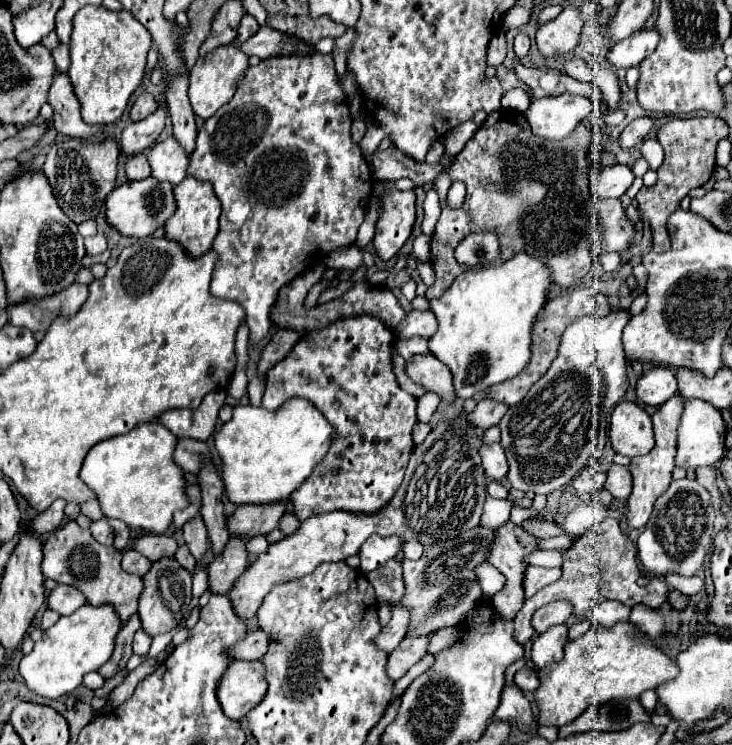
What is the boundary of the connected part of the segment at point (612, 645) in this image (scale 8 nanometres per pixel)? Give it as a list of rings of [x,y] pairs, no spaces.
[[[629,621],[617,623],[613,629],[591,627],[585,635],[565,645],[565,657],[559,663],[539,669],[541,685],[535,691],[539,725],[563,727],[591,705],[603,705],[613,699],[637,699],[643,691],[675,679],[677,673],[675,663]]]

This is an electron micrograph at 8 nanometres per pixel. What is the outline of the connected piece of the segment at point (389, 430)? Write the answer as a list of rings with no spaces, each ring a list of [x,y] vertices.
[[[373,315],[339,319],[327,325],[325,329],[305,333],[287,357],[267,371],[267,383],[263,395],[265,409],[277,411],[289,399],[301,397],[313,403],[323,413],[323,417],[327,417],[327,421],[335,427],[335,441],[331,443],[327,455],[319,461],[319,467],[315,467],[315,471],[307,477],[303,487],[295,491],[295,495],[291,495],[293,513],[297,519],[305,521],[311,515],[321,515],[331,511],[371,515],[387,507],[387,503],[399,489],[409,463],[409,455],[415,447],[411,431],[413,425],[417,423],[415,417],[417,399],[407,391],[403,391],[395,379],[391,367],[393,339],[395,339],[393,331],[387,329],[383,321]]]

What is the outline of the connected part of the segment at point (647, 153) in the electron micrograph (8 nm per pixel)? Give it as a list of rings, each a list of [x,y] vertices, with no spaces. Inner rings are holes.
[[[653,135],[647,137],[647,141],[643,141],[641,155],[643,155],[643,159],[649,163],[649,167],[653,171],[657,171],[661,167],[661,163],[663,163],[663,147]]]

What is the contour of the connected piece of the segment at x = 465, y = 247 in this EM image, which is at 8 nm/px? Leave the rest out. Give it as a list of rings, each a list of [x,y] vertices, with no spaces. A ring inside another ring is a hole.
[[[491,231],[467,235],[455,249],[455,259],[467,267],[489,267],[499,257],[499,237]]]

